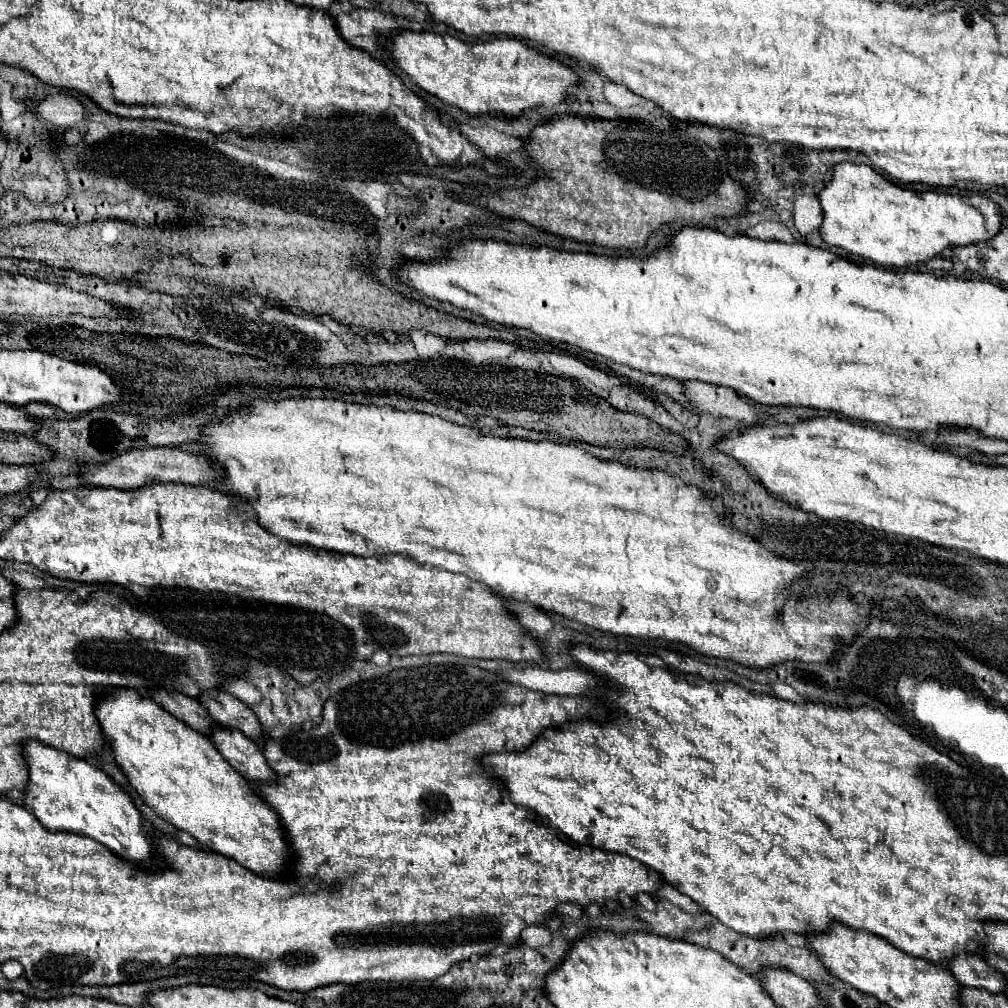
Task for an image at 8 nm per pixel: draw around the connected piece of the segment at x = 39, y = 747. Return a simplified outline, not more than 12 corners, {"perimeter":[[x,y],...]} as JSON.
{"perimeter":[[22,744],[24,806],[46,830],[152,862],[138,808],[100,768]]}

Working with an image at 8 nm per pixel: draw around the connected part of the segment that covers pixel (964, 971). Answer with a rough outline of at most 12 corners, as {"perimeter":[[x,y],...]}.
{"perimeter":[[956,956],[946,968],[962,986],[1002,992],[1004,974],[980,956]]}

